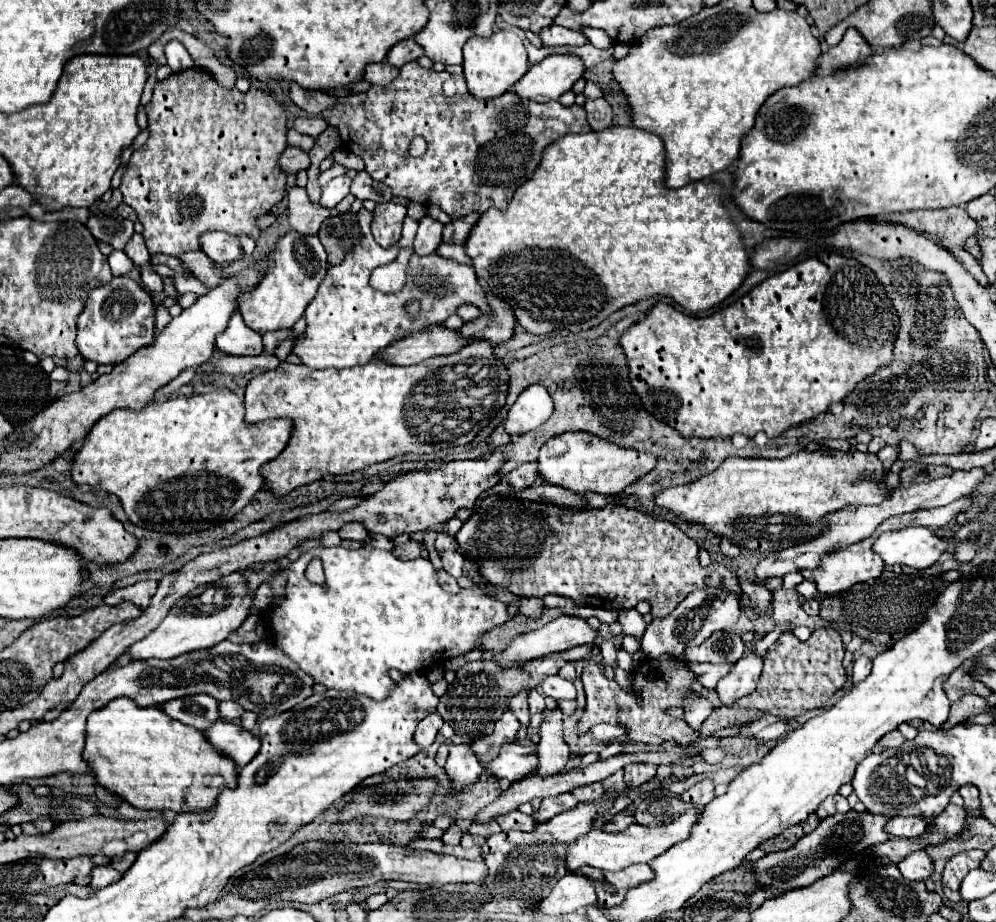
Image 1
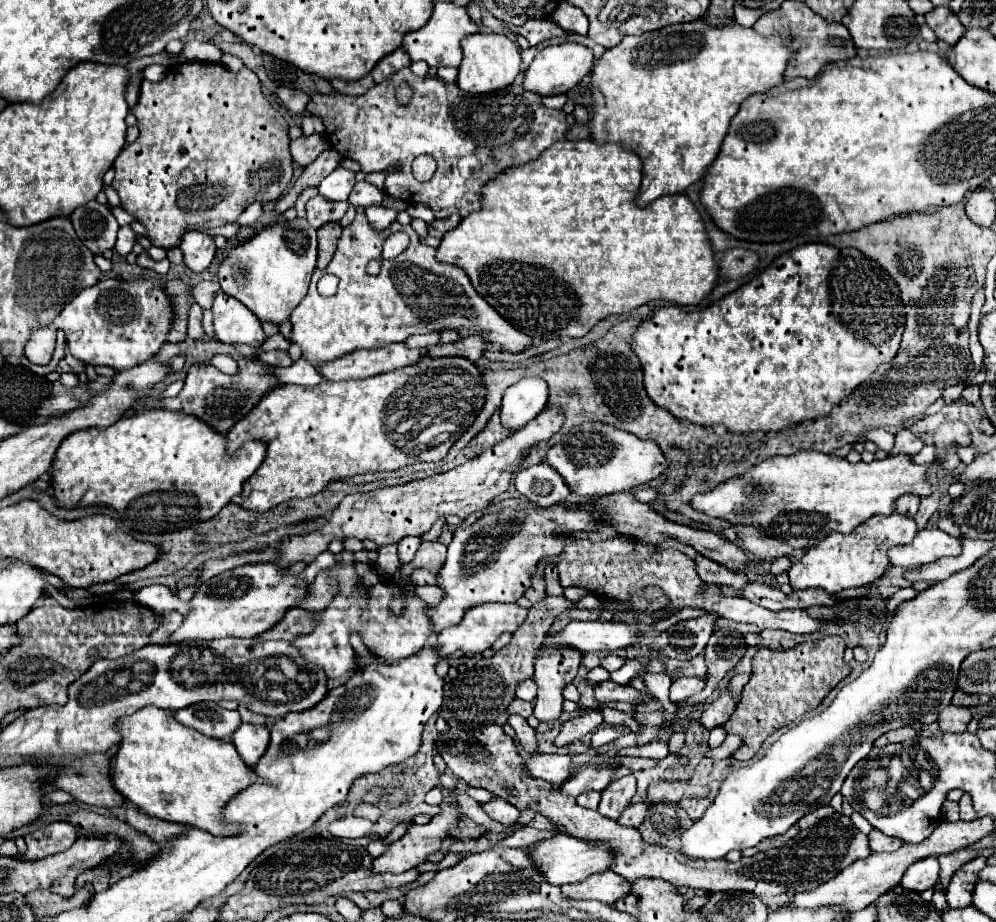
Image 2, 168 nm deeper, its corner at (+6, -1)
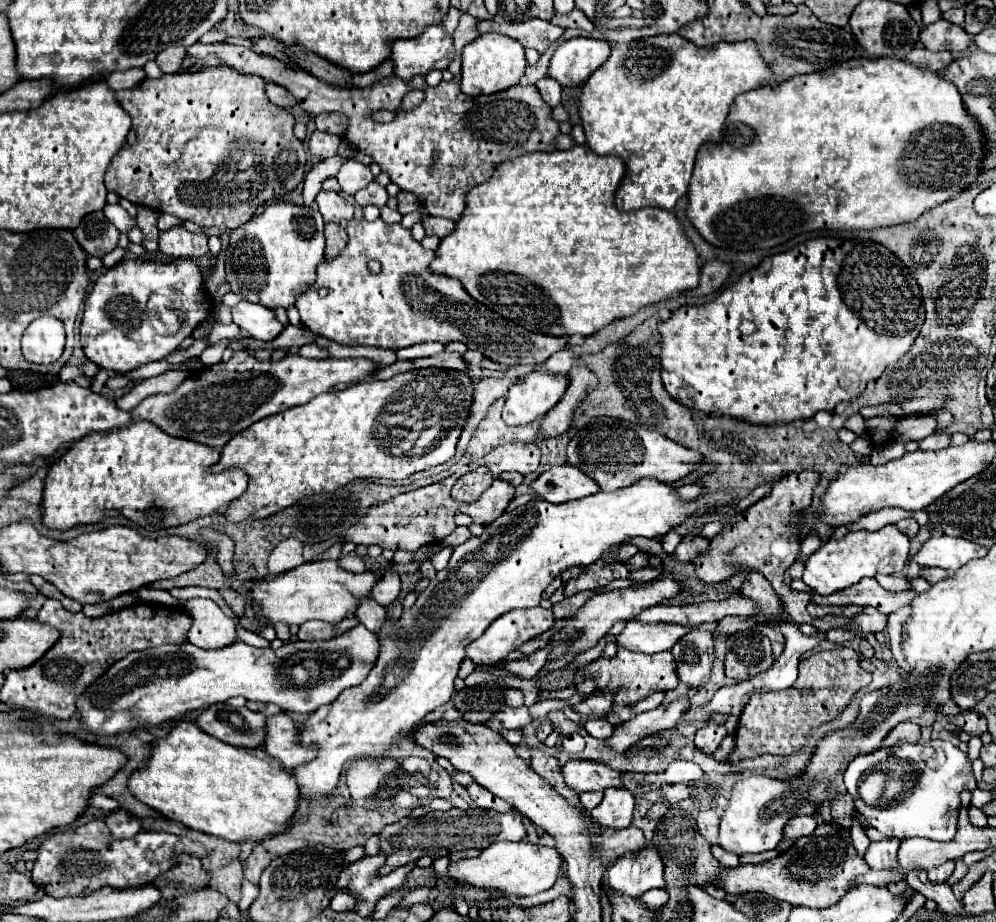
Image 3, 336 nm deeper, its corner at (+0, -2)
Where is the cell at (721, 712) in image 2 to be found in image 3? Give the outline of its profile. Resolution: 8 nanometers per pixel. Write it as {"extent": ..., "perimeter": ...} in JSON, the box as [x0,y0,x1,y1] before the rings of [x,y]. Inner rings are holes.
{"extent":[694,722,728,756],"perimeter":[[[708,722],[708,726],[704,726],[704,728],[700,728],[700,730],[696,732],[694,744],[696,744],[696,748],[698,748],[702,754],[712,756],[712,754],[718,750],[718,746],[720,746],[720,742],[724,740],[726,734],[728,734],[728,732],[726,732],[724,726],[718,726],[718,724]]]}

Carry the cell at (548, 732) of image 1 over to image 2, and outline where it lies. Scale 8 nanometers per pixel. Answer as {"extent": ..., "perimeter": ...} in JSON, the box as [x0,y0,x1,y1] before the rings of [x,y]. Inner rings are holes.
{"extent":[534,649,582,723],"perimeter":[[[540,649],[540,657],[536,659],[534,665],[534,681],[538,685],[538,697],[536,697],[536,705],[534,705],[534,717],[540,723],[554,723],[560,713],[562,713],[562,689],[574,681],[578,667],[580,667],[580,659],[582,655],[576,653],[576,649],[558,649],[556,653],[548,653],[548,649]]]}

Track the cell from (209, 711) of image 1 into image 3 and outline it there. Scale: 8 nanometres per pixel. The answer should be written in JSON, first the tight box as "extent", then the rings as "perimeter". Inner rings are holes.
{"extent":[196,704,266,748],"perimeter":[[[214,704],[198,714],[196,724],[206,734],[238,748],[258,748],[266,738],[266,716],[246,706],[236,710],[228,704]]]}

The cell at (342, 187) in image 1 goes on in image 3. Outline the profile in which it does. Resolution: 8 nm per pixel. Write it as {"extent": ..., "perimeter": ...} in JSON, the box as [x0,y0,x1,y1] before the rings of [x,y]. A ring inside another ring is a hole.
{"extent":[338,158,374,194],"perimeter":[[[350,158],[342,164],[340,172],[338,172],[338,182],[342,186],[342,192],[346,194],[356,194],[360,188],[368,186],[374,180],[374,174],[370,172],[368,166],[364,166],[362,162]]]}

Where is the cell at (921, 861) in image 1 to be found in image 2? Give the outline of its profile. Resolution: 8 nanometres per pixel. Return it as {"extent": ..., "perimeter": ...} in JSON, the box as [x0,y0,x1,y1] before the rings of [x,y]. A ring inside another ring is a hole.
{"extent":[900,857,939,892],"perimeter":[[[926,857],[926,859],[920,859],[920,861],[912,863],[906,869],[900,885],[906,891],[922,892],[935,886],[936,879],[939,879],[939,872],[938,859],[936,857]]]}

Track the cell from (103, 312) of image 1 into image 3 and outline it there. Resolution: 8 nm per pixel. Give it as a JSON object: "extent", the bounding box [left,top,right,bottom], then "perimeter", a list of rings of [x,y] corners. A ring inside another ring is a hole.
{"extent":[80,258,212,374],"perimeter":[[[140,258],[122,260],[106,270],[88,294],[80,344],[86,358],[98,368],[126,374],[172,354],[212,310],[212,296],[206,292],[202,272],[194,260],[180,258],[170,264]]]}

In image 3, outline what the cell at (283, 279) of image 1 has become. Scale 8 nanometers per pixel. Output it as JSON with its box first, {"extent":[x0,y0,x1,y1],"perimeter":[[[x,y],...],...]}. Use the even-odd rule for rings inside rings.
{"extent":[222,202,324,308],"perimeter":[[[274,202],[266,206],[266,210],[254,218],[250,218],[246,224],[234,228],[234,230],[222,230],[228,232],[228,248],[226,248],[226,278],[232,286],[232,292],[240,292],[246,296],[246,300],[268,306],[268,308],[288,308],[296,302],[298,294],[302,290],[310,288],[310,282],[314,282],[316,266],[324,260],[324,232],[322,232],[322,216],[314,208],[304,208],[292,202]]]}

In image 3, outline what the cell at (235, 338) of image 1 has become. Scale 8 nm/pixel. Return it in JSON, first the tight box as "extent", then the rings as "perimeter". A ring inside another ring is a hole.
{"extent":[232,302,284,342],"perimeter":[[[240,302],[232,308],[234,324],[248,330],[252,338],[270,342],[274,340],[284,326],[276,320],[274,310],[262,306],[262,304],[252,304],[252,302]]]}

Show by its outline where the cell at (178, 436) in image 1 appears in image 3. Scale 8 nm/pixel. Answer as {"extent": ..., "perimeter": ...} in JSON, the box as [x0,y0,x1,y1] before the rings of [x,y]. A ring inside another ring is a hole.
{"extent":[42,422,248,530],"perimeter":[[[136,422],[124,426],[120,430],[112,430],[110,434],[88,434],[86,438],[76,440],[50,468],[44,478],[44,498],[42,498],[42,524],[50,530],[70,530],[74,526],[86,526],[102,522],[108,510],[120,512],[134,520],[138,526],[146,530],[172,528],[196,518],[214,514],[224,510],[234,498],[242,496],[248,478],[242,470],[226,470],[220,474],[206,472],[208,466],[216,464],[220,458],[220,450],[172,438],[166,432],[160,432],[150,422]]]}

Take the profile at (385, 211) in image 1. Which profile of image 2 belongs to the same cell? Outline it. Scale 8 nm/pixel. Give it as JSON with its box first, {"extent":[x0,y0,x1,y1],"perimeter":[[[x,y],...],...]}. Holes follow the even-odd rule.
{"extent":[366,207,396,231],"perimeter":[[[368,207],[366,209],[366,217],[368,217],[368,223],[372,225],[374,231],[384,231],[390,227],[390,223],[396,221],[396,211],[394,209],[386,209],[386,207]]]}

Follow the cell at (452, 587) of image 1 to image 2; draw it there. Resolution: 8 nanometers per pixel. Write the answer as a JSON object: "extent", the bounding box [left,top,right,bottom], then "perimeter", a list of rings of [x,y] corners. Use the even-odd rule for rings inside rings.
{"extent":[412,569,436,585],"perimeter":[[[420,569],[420,571],[412,573],[412,583],[414,585],[436,585],[436,575],[428,573],[426,569]]]}

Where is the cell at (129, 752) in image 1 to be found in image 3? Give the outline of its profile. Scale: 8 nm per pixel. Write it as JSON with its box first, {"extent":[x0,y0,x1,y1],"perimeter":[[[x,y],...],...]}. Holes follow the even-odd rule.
{"extent":[128,720,298,842],"perimeter":[[[180,720],[168,732],[166,738],[154,740],[152,756],[148,766],[136,772],[128,788],[136,798],[154,810],[162,812],[168,820],[182,822],[192,830],[200,830],[228,842],[246,842],[246,840],[264,840],[268,836],[282,834],[288,828],[290,818],[298,808],[298,784],[294,776],[282,768],[282,764],[270,758],[260,748],[236,748],[216,740],[214,736],[202,732],[196,722]]]}

